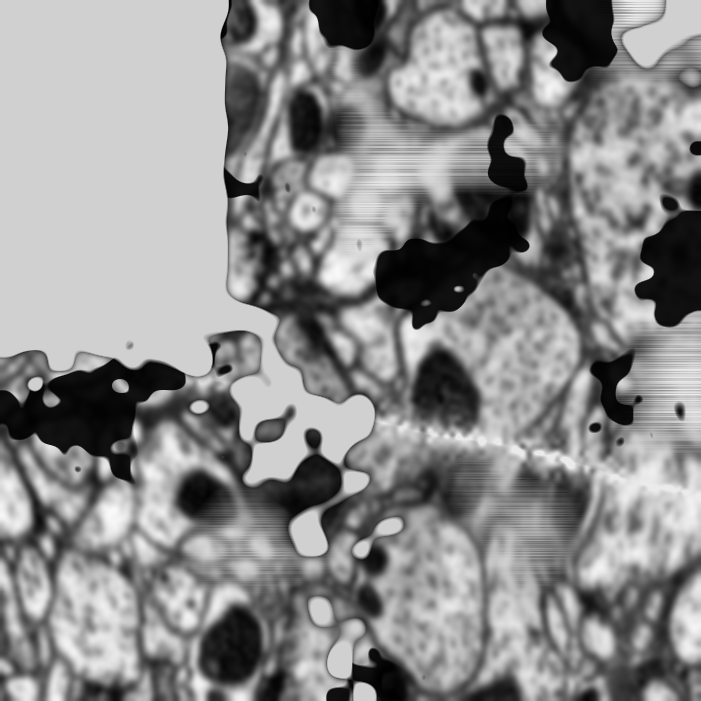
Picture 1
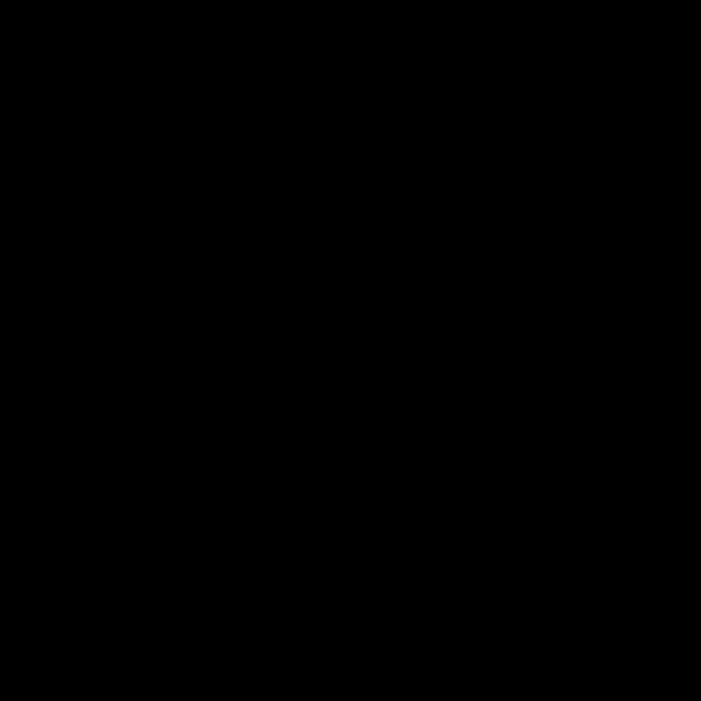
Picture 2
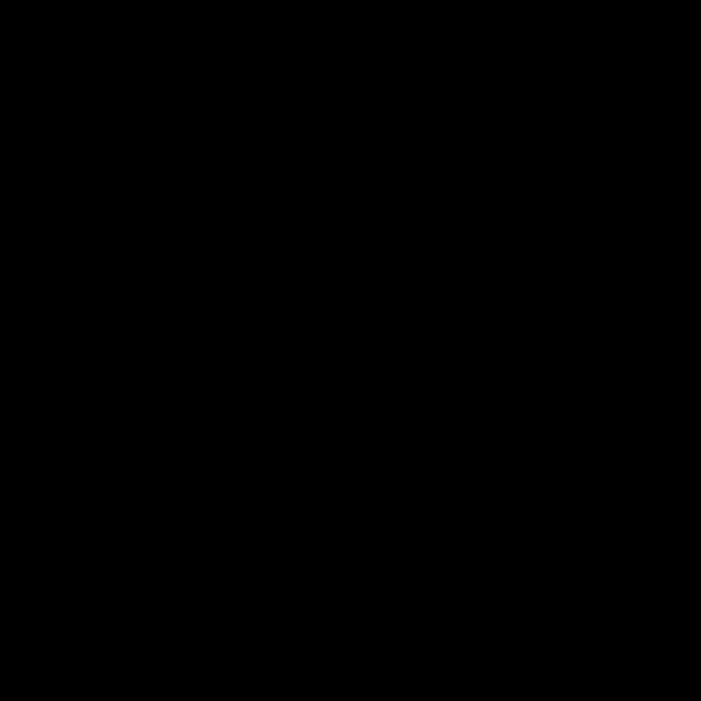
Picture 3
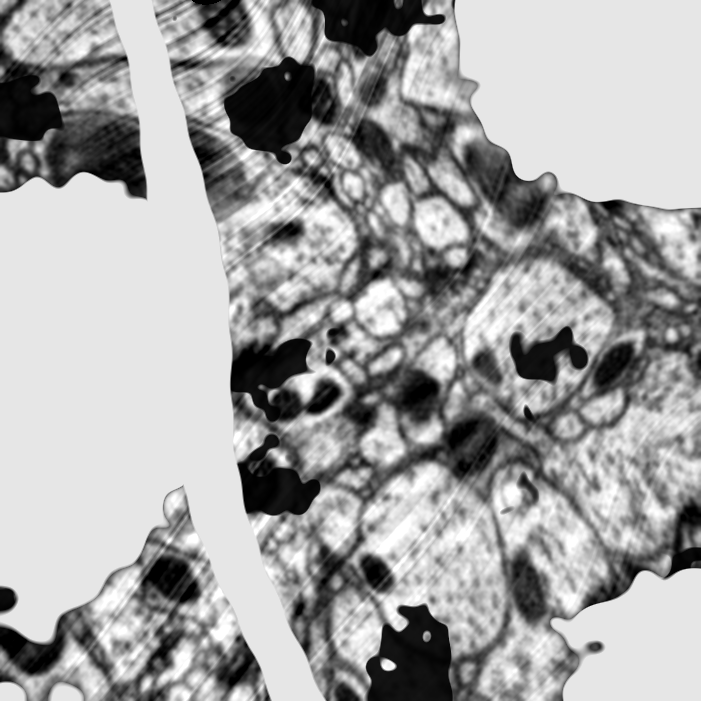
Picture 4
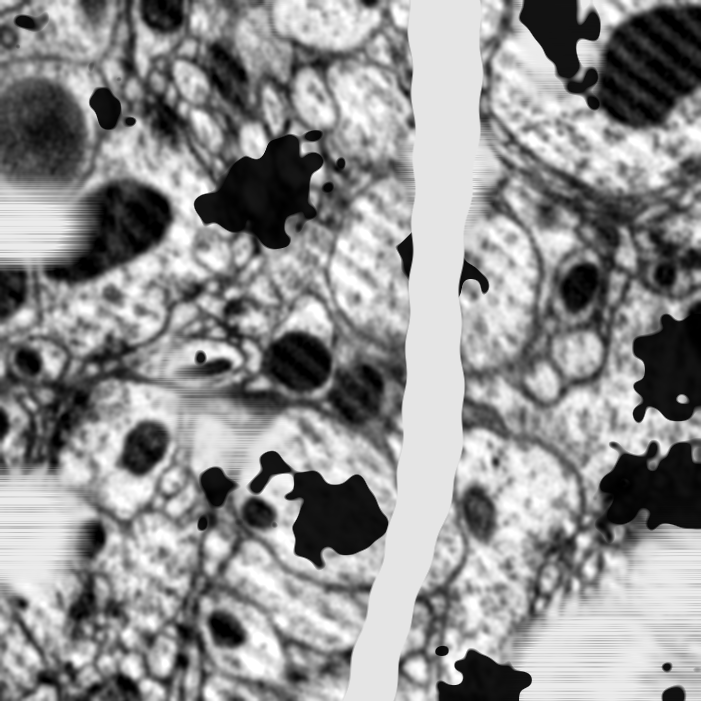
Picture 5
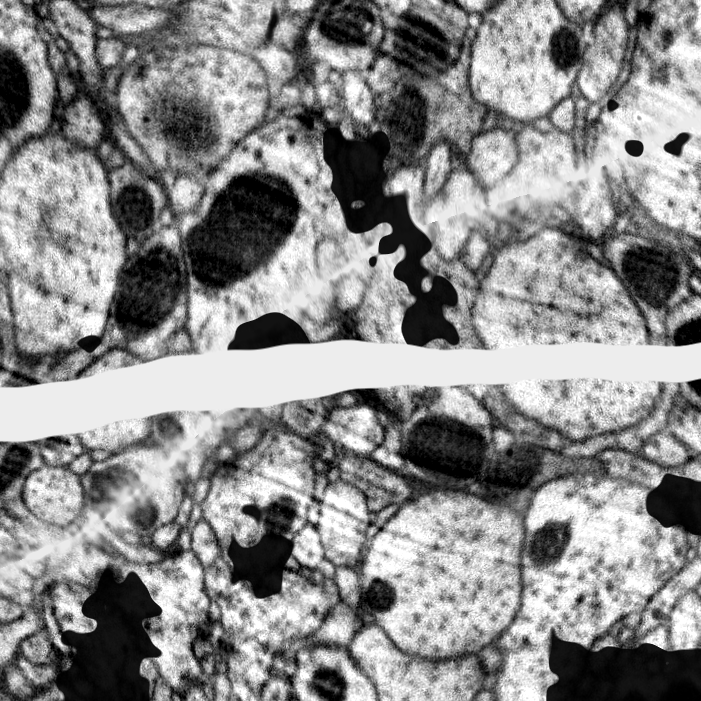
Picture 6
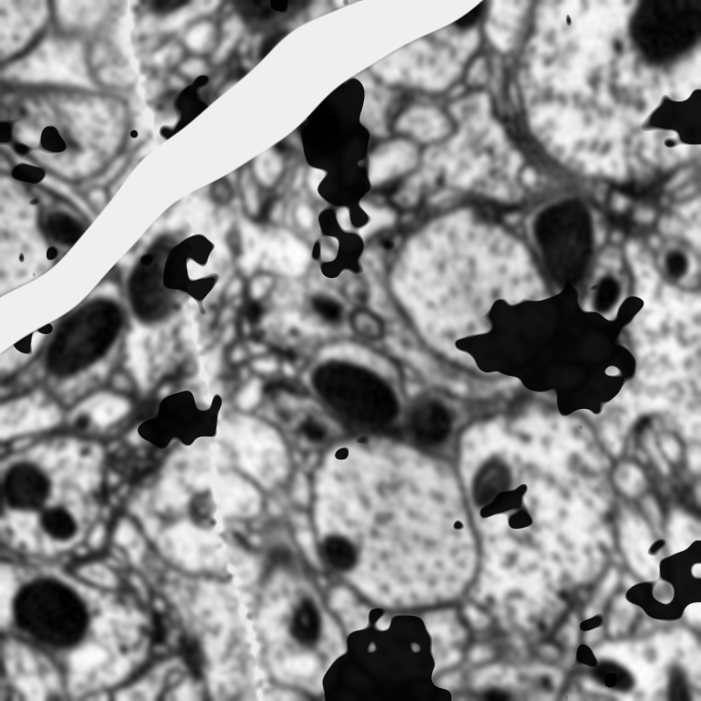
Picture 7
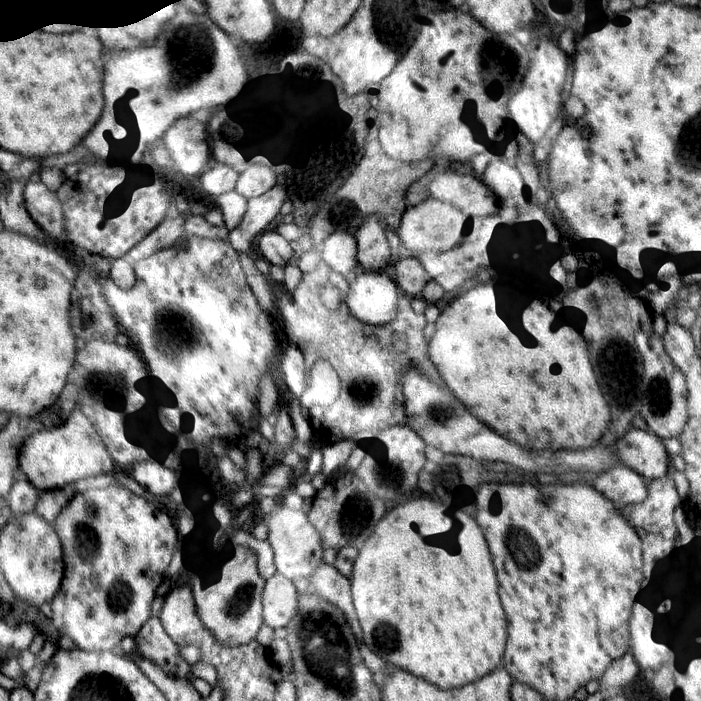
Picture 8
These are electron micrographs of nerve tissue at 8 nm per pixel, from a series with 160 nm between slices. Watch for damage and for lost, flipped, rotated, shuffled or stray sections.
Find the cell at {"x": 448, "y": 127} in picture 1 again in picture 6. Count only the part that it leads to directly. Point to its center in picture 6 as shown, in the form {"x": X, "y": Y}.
{"x": 524, "y": 58}

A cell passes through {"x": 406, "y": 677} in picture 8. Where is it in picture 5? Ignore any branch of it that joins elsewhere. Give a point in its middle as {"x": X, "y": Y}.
{"x": 328, "y": 617}

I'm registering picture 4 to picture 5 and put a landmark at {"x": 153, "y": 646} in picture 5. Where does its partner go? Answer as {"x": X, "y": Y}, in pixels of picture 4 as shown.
{"x": 234, "y": 689}

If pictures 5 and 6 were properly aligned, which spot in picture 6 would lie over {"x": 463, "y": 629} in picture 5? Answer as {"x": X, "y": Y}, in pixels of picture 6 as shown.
{"x": 505, "y": 700}

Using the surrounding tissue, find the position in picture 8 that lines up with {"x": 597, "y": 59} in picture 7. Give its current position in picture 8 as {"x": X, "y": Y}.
{"x": 622, "y": 177}

